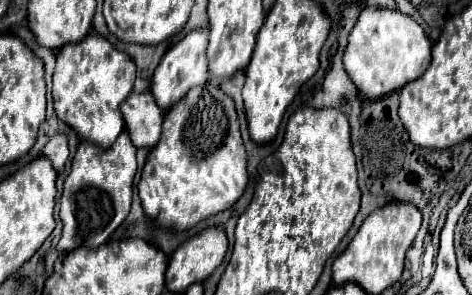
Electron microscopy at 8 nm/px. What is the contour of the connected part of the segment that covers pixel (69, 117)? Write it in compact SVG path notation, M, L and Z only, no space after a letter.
M88 35L80 43L62 47L54 71L54 109L60 121L70 125L80 139L86 139L100 149L108 149L110 143L122 133L124 119L120 103L130 95L136 79L136 65L126 53L120 53L102 35Z

